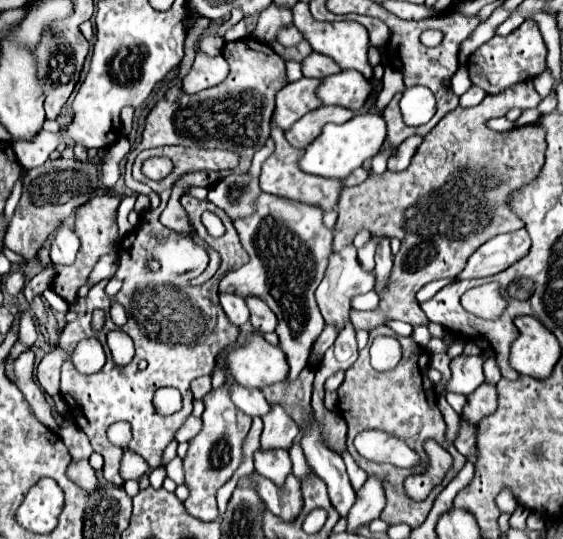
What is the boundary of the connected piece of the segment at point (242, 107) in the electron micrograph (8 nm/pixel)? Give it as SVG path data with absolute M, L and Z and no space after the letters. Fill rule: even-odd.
M254 38L228 42L224 46L224 58L230 64L230 74L224 80L224 88L216 88L216 102L198 102L198 96L186 96L180 88L176 88L176 98L172 100L168 92L148 114L136 152L170 144L222 148L238 152L238 170L248 172L254 152L258 152L270 136L274 98L286 84L286 62L268 44ZM180 96L186 100L180 100Z

